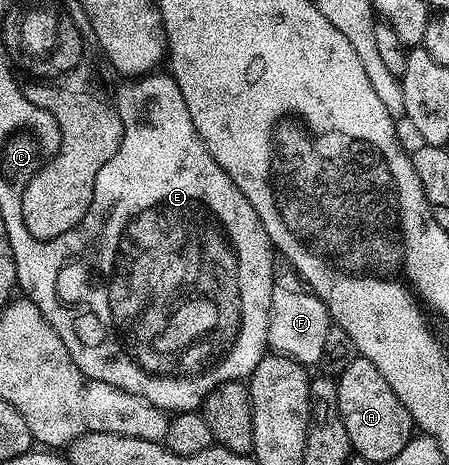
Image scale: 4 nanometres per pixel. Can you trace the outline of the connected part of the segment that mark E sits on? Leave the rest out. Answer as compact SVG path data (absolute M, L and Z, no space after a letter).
M160 72L144 75L144 97L132 97L132 105L128 105L128 125L124 133L136 133L136 137L132 137L132 141L122 141L118 155L110 159L102 171L98 171L95 200L87 219L82 219L80 229L72 233L64 245L42 253L42 257L36 259L36 267L16 271L16 283L21 290L24 288L23 296L34 302L54 331L58 331L58 339L66 343L66 351L70 351L74 363L88 381L110 383L154 403L159 409L186 413L199 410L204 404L204 396L214 387L251 377L254 367L258 367L260 360L266 356L274 246L266 235L266 227L262 227L262 219L258 219L258 211L250 207L250 199L246 199L230 175L218 167L214 155L210 155L198 135L186 107L186 99L182 99L182 91L178 91L178 83L167 72Z

